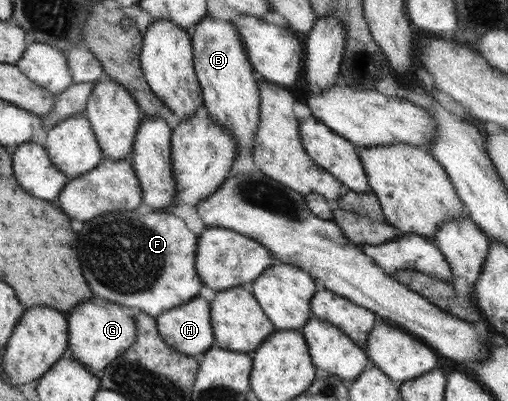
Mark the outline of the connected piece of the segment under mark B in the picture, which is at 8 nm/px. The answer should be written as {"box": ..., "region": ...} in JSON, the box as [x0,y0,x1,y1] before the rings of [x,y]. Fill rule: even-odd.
{"box":[191,17,260,155],"region":[[[204,17],[196,24],[195,32],[191,36],[193,64],[197,80],[201,84],[203,99],[202,105],[209,116],[212,116],[213,123],[219,123],[225,127],[225,131],[233,132],[236,137],[238,155],[253,149],[253,142],[256,140],[256,133],[260,127],[260,85],[253,79],[255,71],[249,61],[247,50],[244,49],[243,38],[240,38],[240,31],[236,29],[235,22],[231,20],[215,21]]]}

